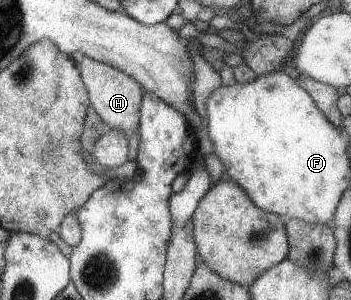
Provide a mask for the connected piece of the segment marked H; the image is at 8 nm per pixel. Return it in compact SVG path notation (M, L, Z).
M78 57L79 74L87 91L88 102L100 119L109 127L120 128L127 136L138 128L139 109L143 90L140 84L120 70L90 59Z

